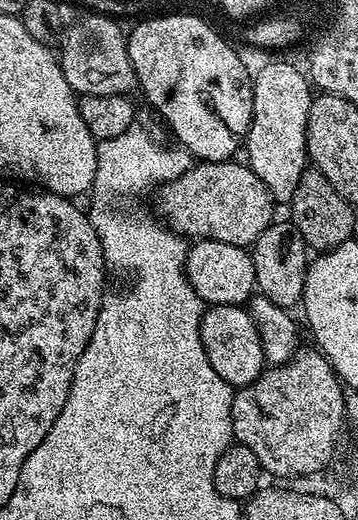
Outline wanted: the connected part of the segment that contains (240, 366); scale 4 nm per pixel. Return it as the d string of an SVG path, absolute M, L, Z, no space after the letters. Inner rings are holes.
M208 305L199 325L199 335L205 356L209 356L209 364L213 364L213 372L217 372L217 376L221 376L221 380L228 382L231 387L248 386L262 376L265 369L263 345L250 309Z

